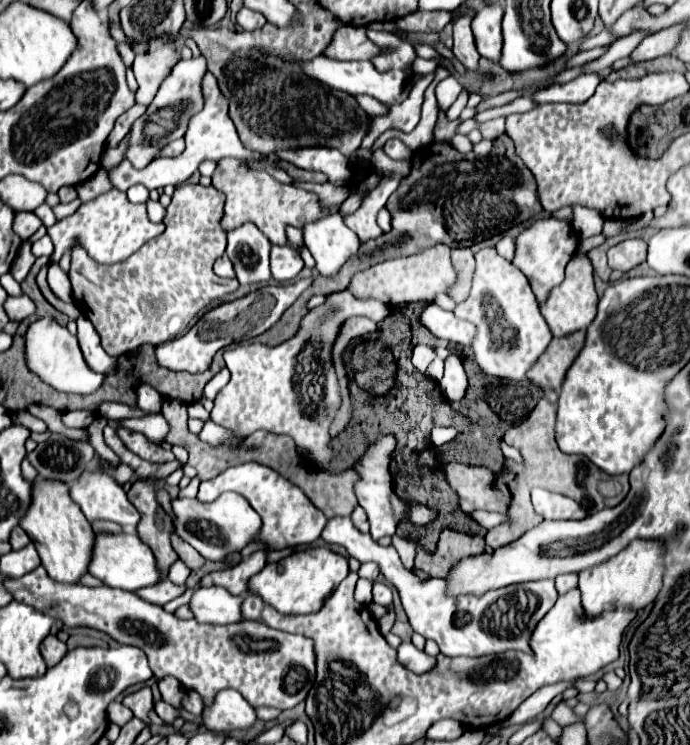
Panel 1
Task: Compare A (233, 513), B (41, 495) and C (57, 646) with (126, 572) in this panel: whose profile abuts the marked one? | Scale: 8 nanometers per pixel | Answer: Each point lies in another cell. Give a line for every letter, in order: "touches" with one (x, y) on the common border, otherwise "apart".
A: apart
B: touches (91, 551)
C: apart

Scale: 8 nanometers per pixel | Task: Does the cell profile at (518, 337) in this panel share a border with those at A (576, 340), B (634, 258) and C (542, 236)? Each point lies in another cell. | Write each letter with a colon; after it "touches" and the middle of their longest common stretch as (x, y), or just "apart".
A: touches (537, 357)
B: apart
C: touches (527, 281)

